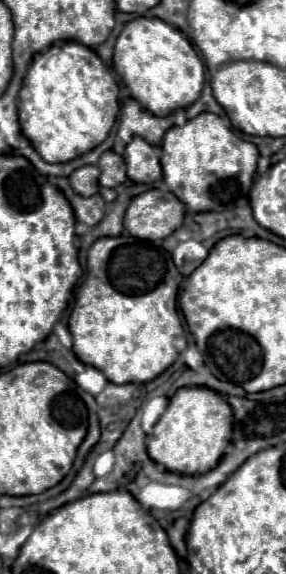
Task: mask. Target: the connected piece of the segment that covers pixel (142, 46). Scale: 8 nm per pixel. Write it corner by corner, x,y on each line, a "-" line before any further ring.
136,17
126,23
114,45
114,71
120,75
132,97
156,117
190,107
204,87
204,63
190,41
158,17

